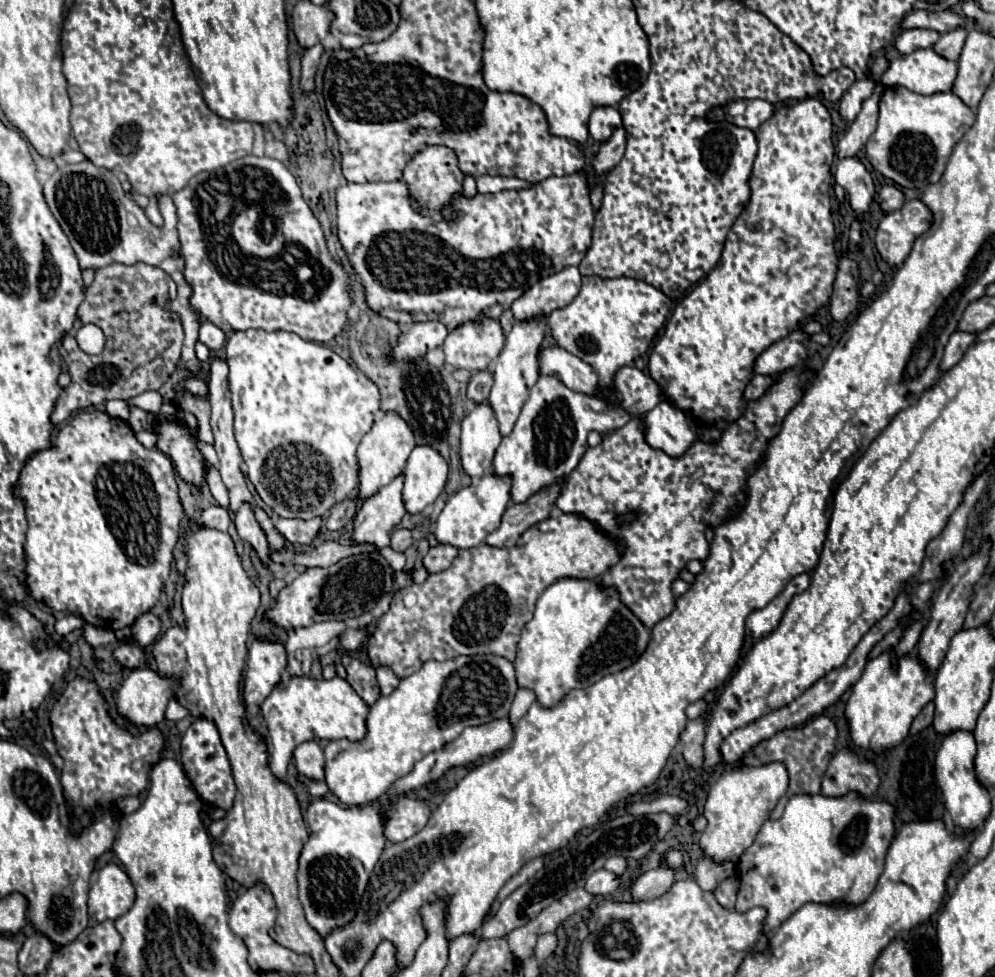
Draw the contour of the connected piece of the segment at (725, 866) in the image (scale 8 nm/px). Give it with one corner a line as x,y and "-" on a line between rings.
701,854
697,858
697,870
695,870
695,878
699,882
699,886
707,892
715,892
715,888
727,878
735,874
735,864
731,860
725,862
715,862
713,858

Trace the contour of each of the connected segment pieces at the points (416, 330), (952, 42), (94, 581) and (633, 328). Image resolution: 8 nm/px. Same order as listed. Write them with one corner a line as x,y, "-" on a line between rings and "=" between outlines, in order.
437,320
411,324
399,336
399,342
397,342
397,348
393,350
393,356
397,360
413,360
417,356
427,354
427,350
441,346
445,336
447,336
447,328
=
955,28
951,32
945,32
941,34
941,38
935,42
933,50
941,56
945,56
947,60
959,60
959,52
963,50
963,44
965,44
965,36
967,36
967,30
965,28
=
91,410
91,412
79,412
75,414
61,430
59,434
53,438
53,446
37,452
35,456
31,456
21,472
21,478
17,482
15,494
19,498
25,500
25,508
27,508
27,522
29,522
29,530
27,530
27,542
25,542
25,556
27,556
27,586
31,590
31,596
39,602
43,602
45,606
65,612
65,614
77,614
81,616
87,624
99,626
99,628
107,628
107,630
121,630
131,626
141,614
149,612
165,586
165,580
169,578
169,570
171,570
171,562
173,562
173,550
175,544
179,540
179,524
183,520
183,506
179,500
179,488
177,488
177,480
175,480
175,472
173,472
173,464
169,460
169,456
165,456
161,450
145,450
145,446
141,442
137,442
135,432
131,430
131,426
125,420
119,418
111,418
105,412
99,410
=
583,276
577,296
565,308
553,310
547,324
555,342
593,366
599,386
605,388
605,392
615,392
615,372
647,352
657,330
665,324
671,304
669,296
643,280

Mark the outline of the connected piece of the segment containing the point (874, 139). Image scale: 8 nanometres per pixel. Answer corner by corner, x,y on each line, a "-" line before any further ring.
889,86
883,92
879,104
879,126
865,144
865,156
875,170
879,170
885,178
893,180
903,188
925,190
929,184
939,182
945,172
947,160
953,152
953,146
963,138
963,134
973,126
975,114
957,98
953,92
937,92
931,96
915,94
903,86

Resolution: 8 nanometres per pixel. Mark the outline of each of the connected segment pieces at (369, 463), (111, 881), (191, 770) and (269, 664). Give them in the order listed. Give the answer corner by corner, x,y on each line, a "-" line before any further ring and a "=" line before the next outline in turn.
391,410
381,412
375,418
373,428
363,436
357,450
359,464
361,464
359,496
361,498
373,496
379,488
383,488
383,484
389,484
399,472
403,472
403,466
407,462
407,456
411,454
411,448
415,448
415,434
411,426
397,412
391,412
=
103,866
89,890
89,918
103,922
107,918
115,920
123,916
135,902
135,888
129,876
117,866
=
197,718
189,730
183,734
181,740
181,764
183,770
187,774
187,778
191,780
195,792
199,794
199,798
215,808
231,808
233,798
235,798
235,782
233,782
233,774
231,774
231,764
227,758
227,752
223,748
223,744
219,742
219,732
215,728
213,722
=
253,638
253,642
249,644
249,660
243,680
243,698
251,726
263,736
267,736
267,728
263,724
263,718
259,716
259,704
263,704
263,700
279,684
285,666
287,666
287,650
281,642
267,642

